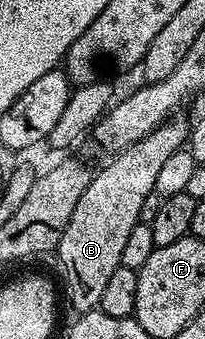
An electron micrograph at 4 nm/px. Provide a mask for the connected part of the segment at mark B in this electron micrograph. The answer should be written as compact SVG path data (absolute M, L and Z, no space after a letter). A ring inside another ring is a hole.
M172 116L158 129L145 135L145 139L114 154L111 162L100 173L96 172L89 187L85 187L85 195L81 195L81 200L77 202L57 250L59 265L63 268L63 281L67 284L67 297L76 314L99 308L99 300L108 280L121 265L121 255L129 234L139 224L141 207L147 196L155 192L161 166L168 161L169 155L173 155L173 151L186 146L188 132L188 118Z

